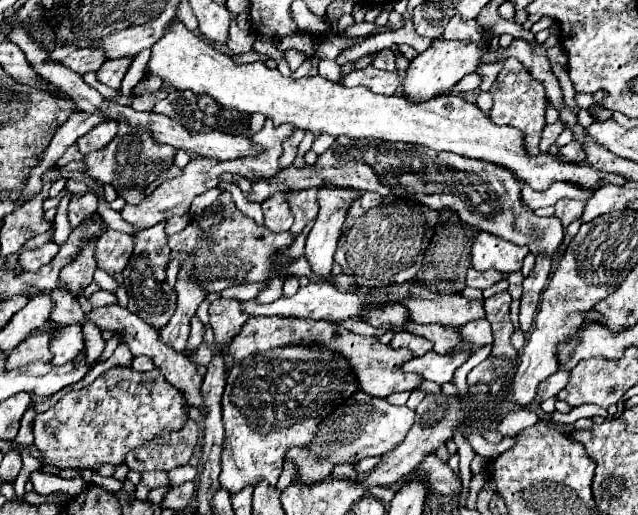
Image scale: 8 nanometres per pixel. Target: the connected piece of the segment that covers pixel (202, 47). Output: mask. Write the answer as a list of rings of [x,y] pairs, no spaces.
[[[174,20],[162,40],[152,46],[148,74],[160,76],[166,84],[178,90],[192,90],[194,94],[208,94],[220,106],[238,112],[260,112],[274,124],[294,124],[314,134],[332,134],[348,138],[376,138],[384,142],[406,142],[426,146],[434,152],[454,152],[464,158],[484,160],[498,164],[516,174],[532,190],[546,190],[554,182],[570,182],[584,190],[598,190],[604,184],[622,184],[616,174],[604,174],[588,164],[570,164],[550,152],[528,156],[524,134],[514,126],[496,126],[480,112],[476,104],[464,102],[460,96],[448,94],[420,104],[408,102],[402,96],[384,96],[368,90],[366,86],[346,88],[344,84],[328,82],[322,76],[292,80],[278,70],[270,70],[264,62],[236,64],[228,54],[206,44],[192,34],[182,22]]]

